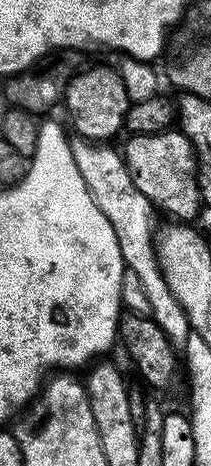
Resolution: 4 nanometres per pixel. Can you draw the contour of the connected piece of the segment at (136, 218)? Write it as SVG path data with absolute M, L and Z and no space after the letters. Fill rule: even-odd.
M77 139L72 142L75 167L79 167L79 175L83 175L83 183L87 183L87 191L91 191L91 199L95 199L95 207L107 215L107 223L115 231L115 239L119 239L119 251L125 260L126 269L135 271L139 283L143 283L143 291L147 294L149 304L148 316L160 327L163 335L174 347L183 347L188 342L191 330L189 320L171 287L167 285L167 279L163 277L163 271L157 262L157 246L155 244L155 224L153 216L155 210L153 204L135 187L135 179L131 179L131 171L127 171L124 156L117 153L109 143L98 143Z

